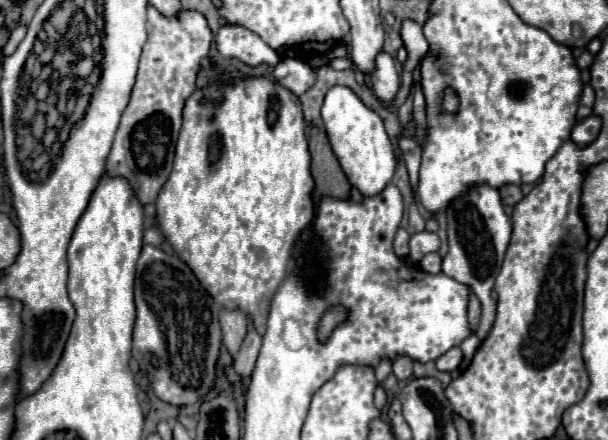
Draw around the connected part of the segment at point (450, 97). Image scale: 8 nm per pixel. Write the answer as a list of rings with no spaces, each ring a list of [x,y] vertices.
[[[452,88],[444,90],[444,100],[442,100],[440,108],[444,108],[444,112],[456,112],[456,108],[460,108],[458,96],[456,96],[456,92],[452,92]]]

